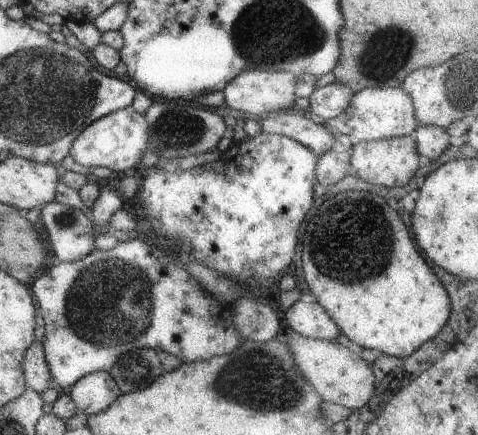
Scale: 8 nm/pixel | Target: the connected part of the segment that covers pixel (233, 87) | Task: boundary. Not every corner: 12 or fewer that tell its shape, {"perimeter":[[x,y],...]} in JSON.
{"perimeter":[[247,70],[221,92],[228,108],[262,118],[295,110],[298,77]]}

